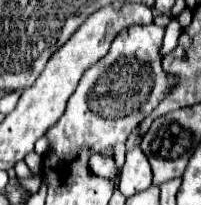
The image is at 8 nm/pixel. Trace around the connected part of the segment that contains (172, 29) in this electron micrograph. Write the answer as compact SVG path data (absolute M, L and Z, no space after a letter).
M172 19L170 25L166 27L166 35L164 35L164 41L162 41L162 49L160 49L160 55L162 57L166 57L176 47L178 37L180 37L180 31L182 31L182 27L178 25L176 19Z

